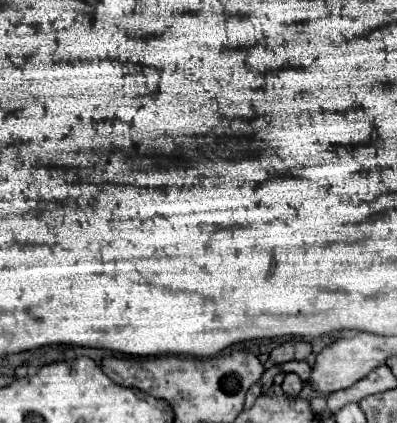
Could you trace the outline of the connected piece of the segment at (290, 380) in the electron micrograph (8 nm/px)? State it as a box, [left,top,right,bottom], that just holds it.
[281,373,303,397]

